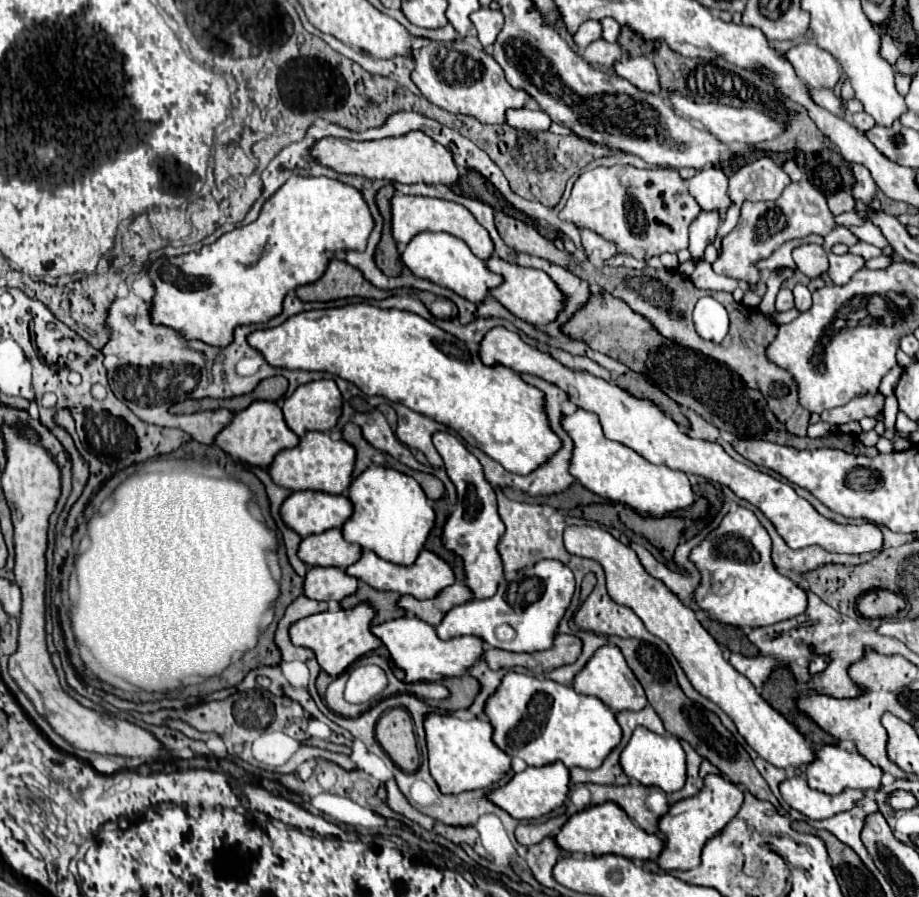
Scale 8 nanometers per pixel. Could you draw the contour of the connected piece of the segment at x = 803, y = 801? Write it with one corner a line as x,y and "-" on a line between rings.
800,776
784,780
780,784
780,792
790,808
802,812
810,820
824,820
834,814
848,812
858,800
864,798
864,792
860,790
846,790
842,794
830,796
826,792
810,788
808,782

